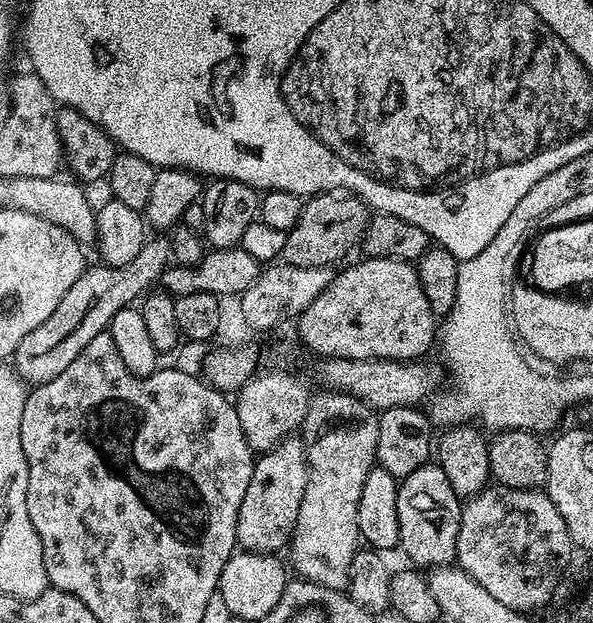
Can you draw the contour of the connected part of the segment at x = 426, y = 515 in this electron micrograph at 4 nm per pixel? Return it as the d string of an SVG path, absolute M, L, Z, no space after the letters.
M430 462L419 466L419 470L414 470L412 474L407 474L398 483L397 486L397 509L399 510L399 538L401 539L399 548L400 551L405 551L405 556L410 565L416 566L421 570L432 570L434 568L444 568L452 565L457 559L457 535L459 534L459 522L461 521L461 509L463 507L462 501L451 490L451 482L447 482L447 474L443 474L440 464L436 462Z

